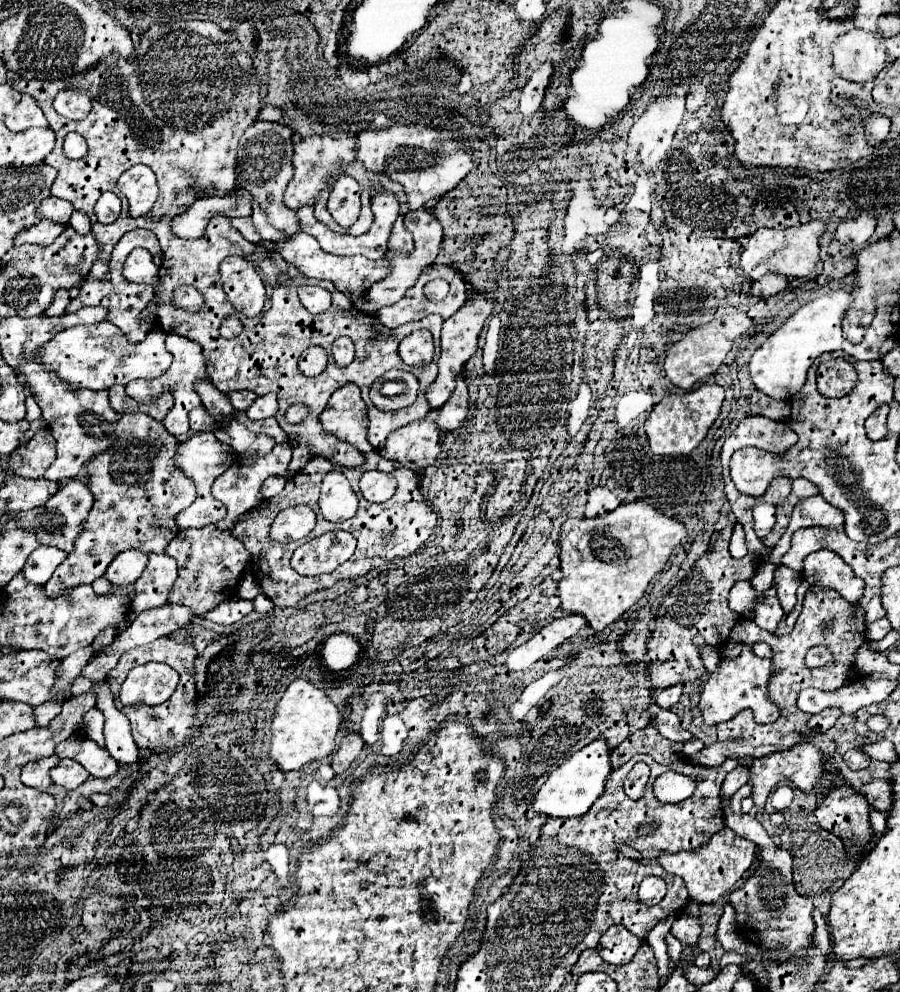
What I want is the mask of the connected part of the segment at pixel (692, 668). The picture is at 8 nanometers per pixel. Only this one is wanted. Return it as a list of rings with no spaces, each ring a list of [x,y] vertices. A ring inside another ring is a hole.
[[[727,525],[719,531],[713,547],[695,563],[695,567],[687,573],[683,581],[679,581],[661,601],[655,629],[651,631],[651,641],[647,643],[649,655],[649,679],[653,689],[667,689],[677,683],[689,683],[701,679],[707,669],[701,663],[699,649],[691,643],[695,635],[703,635],[709,647],[723,647],[729,641],[731,627],[737,623],[737,615],[727,605],[727,595],[737,581],[753,579],[759,561],[757,555],[747,553],[743,559],[733,559],[729,555],[729,537],[733,533],[733,525]]]

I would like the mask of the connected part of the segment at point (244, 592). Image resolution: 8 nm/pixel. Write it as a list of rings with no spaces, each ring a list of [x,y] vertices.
[[[245,573],[243,579],[241,579],[241,583],[239,583],[239,587],[237,587],[237,597],[251,601],[251,599],[255,599],[259,593],[261,593],[261,587],[259,587],[259,583],[255,581],[255,577],[253,577],[251,573]]]

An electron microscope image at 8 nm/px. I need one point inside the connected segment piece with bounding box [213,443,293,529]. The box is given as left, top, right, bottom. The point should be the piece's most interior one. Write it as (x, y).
(239, 487)

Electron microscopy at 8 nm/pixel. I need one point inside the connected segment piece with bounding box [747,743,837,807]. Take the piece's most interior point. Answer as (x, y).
(805, 762)

